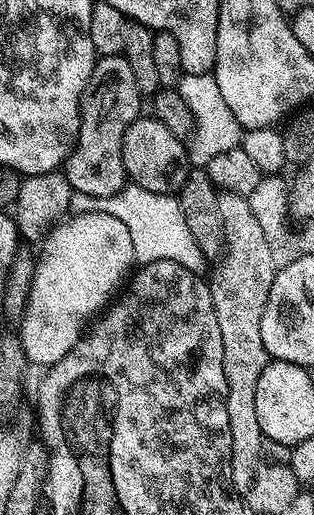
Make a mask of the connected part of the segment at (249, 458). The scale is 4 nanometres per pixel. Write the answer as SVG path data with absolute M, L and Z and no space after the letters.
M222 193L219 195L219 215L223 217L223 247L215 264L217 269L214 270L213 277L208 277L207 283L215 302L215 318L219 318L219 330L223 334L227 418L233 443L231 478L237 491L245 494L253 485L253 478L263 462L263 437L259 430L259 418L255 415L255 385L259 382L259 374L263 374L263 370L269 365L271 357L263 346L259 322L263 322L263 306L267 306L267 298L271 294L279 264L278 261L273 261L273 248L269 245L270 233L259 226L246 197Z

